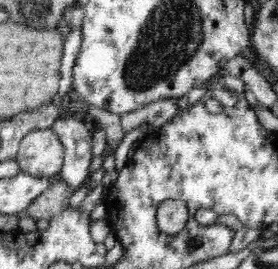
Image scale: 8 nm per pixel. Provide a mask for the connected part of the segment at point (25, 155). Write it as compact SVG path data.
M51 128L32 130L20 141L16 160L21 172L51 177L62 170L64 147Z

